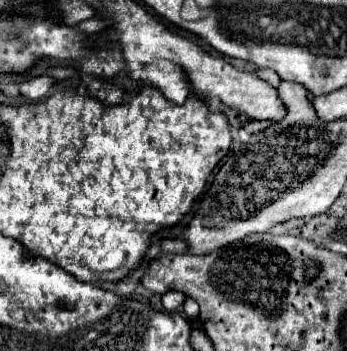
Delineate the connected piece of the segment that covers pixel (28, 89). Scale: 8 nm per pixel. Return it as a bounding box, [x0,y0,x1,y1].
[20,75,55,101]

